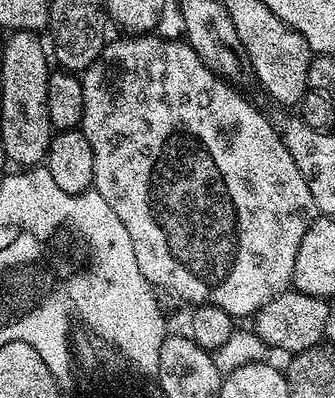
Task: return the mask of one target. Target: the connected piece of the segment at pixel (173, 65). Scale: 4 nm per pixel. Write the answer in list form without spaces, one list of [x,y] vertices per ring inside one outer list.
[[[160,33],[135,37],[120,37],[105,42],[102,53],[82,73],[84,85],[84,121],[82,130],[90,149],[94,149],[95,194],[101,195],[128,224],[128,232],[134,241],[140,268],[153,285],[173,291],[189,305],[212,304],[221,307],[230,316],[252,317],[260,307],[283,291],[292,287],[294,257],[298,257],[298,245],[318,218],[314,197],[298,171],[289,149],[283,144],[279,130],[251,103],[239,95],[235,86],[229,85],[210,70],[194,53],[187,41],[163,39]]]

